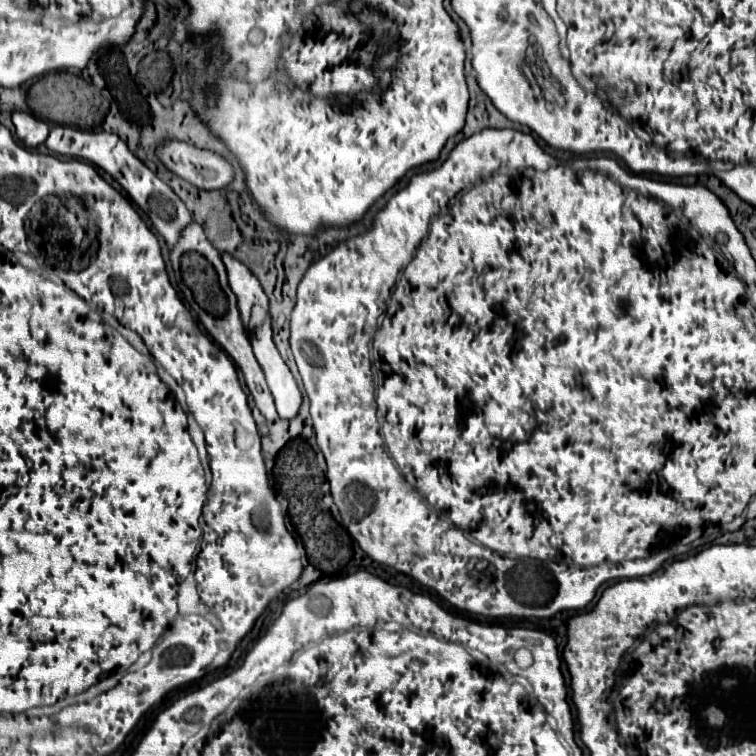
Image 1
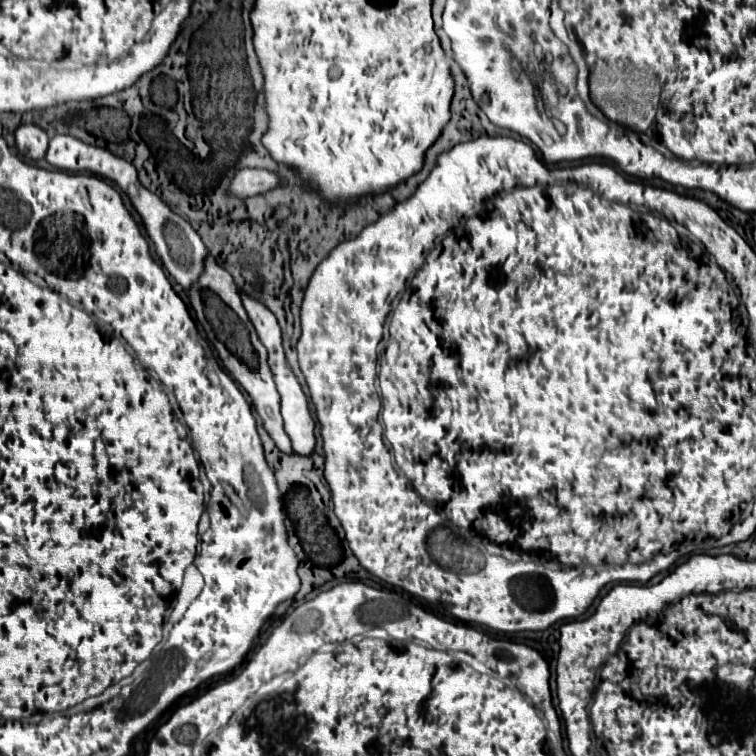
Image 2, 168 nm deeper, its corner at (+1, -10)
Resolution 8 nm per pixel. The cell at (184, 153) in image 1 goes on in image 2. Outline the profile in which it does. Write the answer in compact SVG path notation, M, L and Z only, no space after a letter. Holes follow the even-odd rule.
M236 170L234 178L228 186L228 194L238 196L238 198L248 198L248 196L256 196L262 194L270 188L274 188L278 184L278 178L268 172L268 170Z

